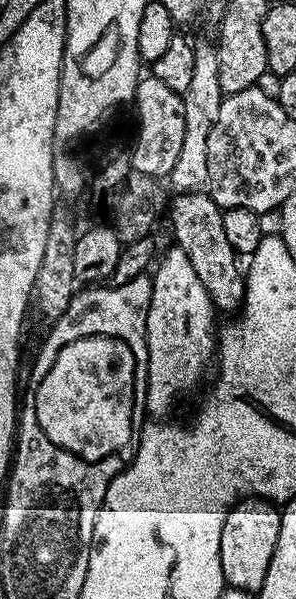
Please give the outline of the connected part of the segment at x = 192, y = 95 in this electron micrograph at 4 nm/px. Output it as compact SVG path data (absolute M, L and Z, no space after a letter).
M203 40L194 45L194 50L193 79L189 82L189 90L181 94L185 106L185 138L181 142L177 166L173 166L169 177L169 183L175 187L176 193L193 192L206 185L209 174L209 133L213 130L213 122L217 122L217 113L221 110L225 95L221 90L221 66L217 62L216 45Z

